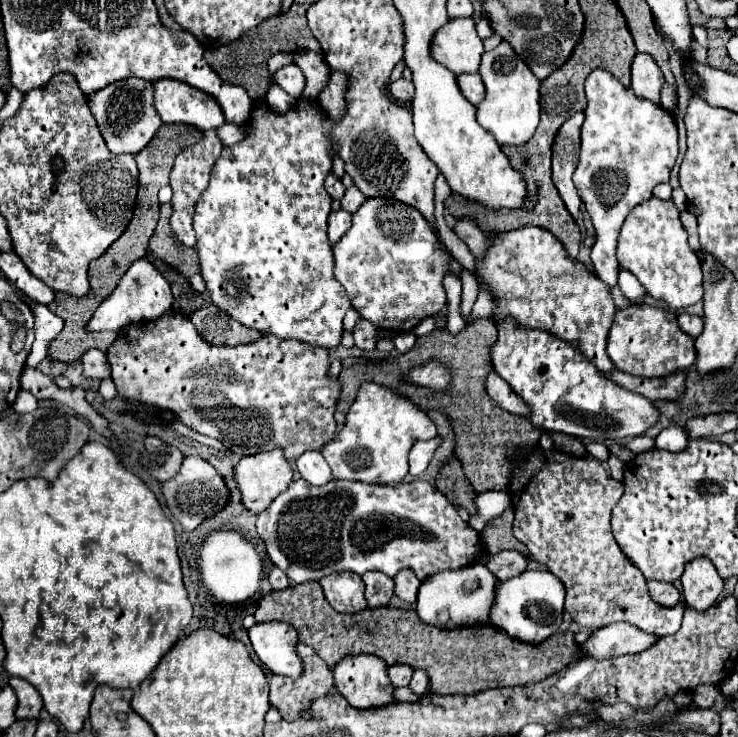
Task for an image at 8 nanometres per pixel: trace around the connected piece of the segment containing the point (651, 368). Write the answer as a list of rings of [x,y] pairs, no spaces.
[[[632,304],[624,310],[616,310],[608,334],[608,354],[618,370],[642,378],[660,378],[688,370],[696,362],[694,340],[680,330],[676,314],[650,304]]]

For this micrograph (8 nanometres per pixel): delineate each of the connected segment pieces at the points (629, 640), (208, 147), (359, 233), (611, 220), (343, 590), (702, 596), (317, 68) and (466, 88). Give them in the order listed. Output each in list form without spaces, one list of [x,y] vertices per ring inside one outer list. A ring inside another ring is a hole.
[[[616,622],[608,624],[604,628],[598,628],[592,638],[588,638],[582,648],[586,648],[588,656],[594,658],[610,658],[610,656],[624,656],[624,654],[636,654],[642,650],[648,650],[654,642],[658,642],[660,636],[648,634],[640,630],[638,626]]]
[[[210,130],[210,132],[204,132],[204,138],[186,148],[174,162],[174,168],[172,168],[172,174],[170,174],[170,184],[172,184],[172,190],[174,190],[174,198],[172,198],[172,206],[174,206],[174,212],[172,212],[172,230],[174,234],[178,236],[178,240],[186,246],[194,246],[196,244],[196,234],[194,234],[194,228],[192,228],[192,218],[194,218],[194,206],[202,194],[202,190],[206,190],[208,186],[208,174],[210,174],[210,168],[214,166],[214,160],[220,156],[222,152],[222,142],[218,140],[216,136],[216,130]]]
[[[368,198],[352,216],[352,228],[342,236],[342,240],[332,248],[334,250],[334,276],[346,288],[352,308],[360,312],[362,318],[370,320],[380,330],[390,332],[412,332],[416,324],[434,312],[440,312],[446,304],[446,292],[442,286],[442,278],[446,272],[460,274],[462,266],[450,256],[442,256],[440,244],[430,232],[430,224],[418,214],[414,208],[408,208],[402,202],[386,200],[386,198]],[[400,238],[408,238],[404,246],[400,246]]]
[[[594,70],[588,76],[586,98],[588,108],[582,126],[582,152],[574,172],[574,184],[592,218],[596,234],[590,256],[596,276],[604,284],[614,286],[620,270],[616,260],[620,226],[634,206],[652,198],[652,188],[656,184],[668,182],[678,156],[678,128],[662,106],[638,98],[632,88],[622,88],[606,70]]]
[[[350,572],[330,574],[330,576],[324,576],[320,584],[326,600],[334,610],[352,614],[366,608],[364,584],[358,574],[350,574]]]
[[[698,558],[686,564],[680,576],[682,596],[690,608],[706,610],[722,592],[722,578],[718,576],[714,564],[708,558]]]
[[[310,50],[294,52],[292,56],[294,56],[294,62],[302,68],[304,76],[306,76],[306,88],[300,98],[316,100],[318,94],[322,92],[322,88],[326,86],[328,76],[330,76],[330,68],[328,68],[326,60],[320,54],[314,54]]]
[[[460,74],[458,76],[458,84],[462,94],[474,104],[478,106],[484,100],[484,84],[480,74]]]

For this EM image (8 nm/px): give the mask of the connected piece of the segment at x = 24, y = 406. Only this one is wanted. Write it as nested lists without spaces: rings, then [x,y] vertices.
[[[20,390],[20,392],[18,392],[18,398],[16,398],[16,402],[12,404],[12,408],[14,408],[18,414],[32,412],[32,410],[36,410],[36,400],[34,400],[34,396],[32,396],[30,392],[26,392],[26,390]]]

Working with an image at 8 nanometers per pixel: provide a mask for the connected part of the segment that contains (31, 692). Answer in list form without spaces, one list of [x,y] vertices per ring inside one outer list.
[[[10,678],[10,686],[16,692],[18,698],[18,708],[16,708],[16,718],[18,720],[30,720],[30,718],[38,718],[40,710],[42,710],[42,698],[38,696],[38,692],[34,690],[32,684],[28,684],[22,678]]]

